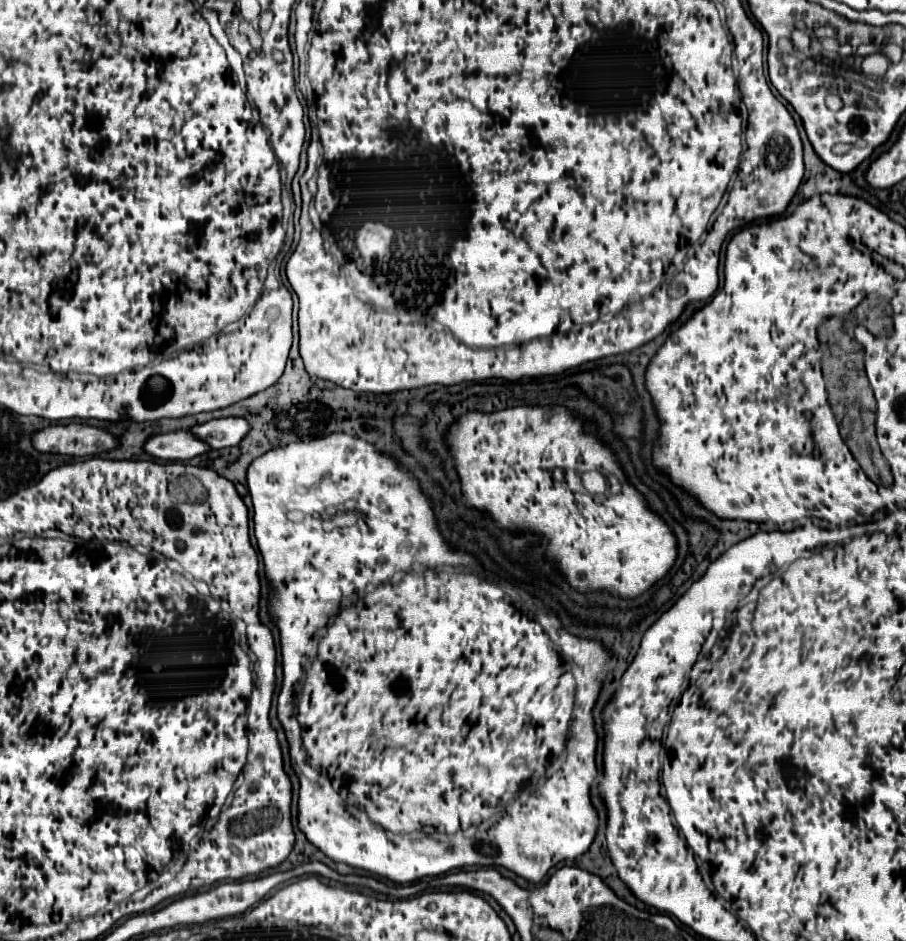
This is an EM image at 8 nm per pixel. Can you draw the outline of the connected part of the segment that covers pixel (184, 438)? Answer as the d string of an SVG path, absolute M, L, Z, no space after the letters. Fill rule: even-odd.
M176 431L176 433L166 433L148 439L144 451L164 461L188 461L212 449L210 445L206 445L206 441L198 439L190 431Z

